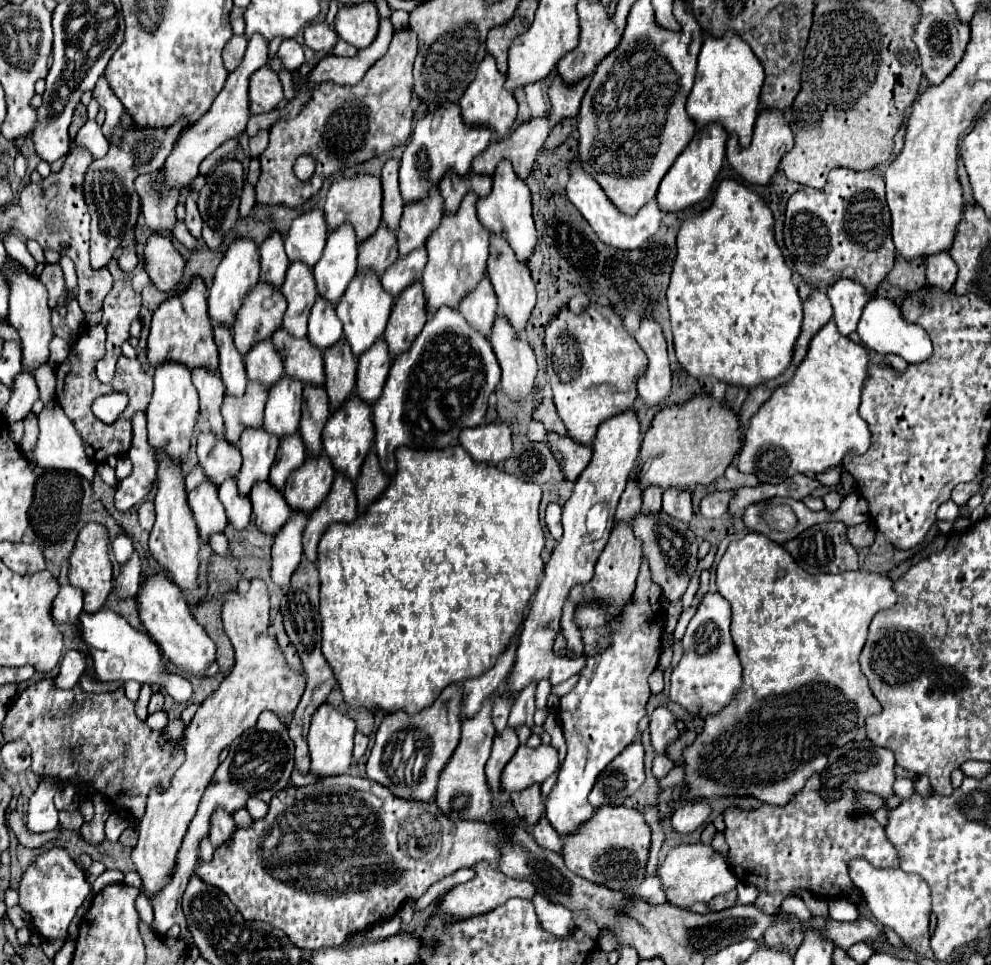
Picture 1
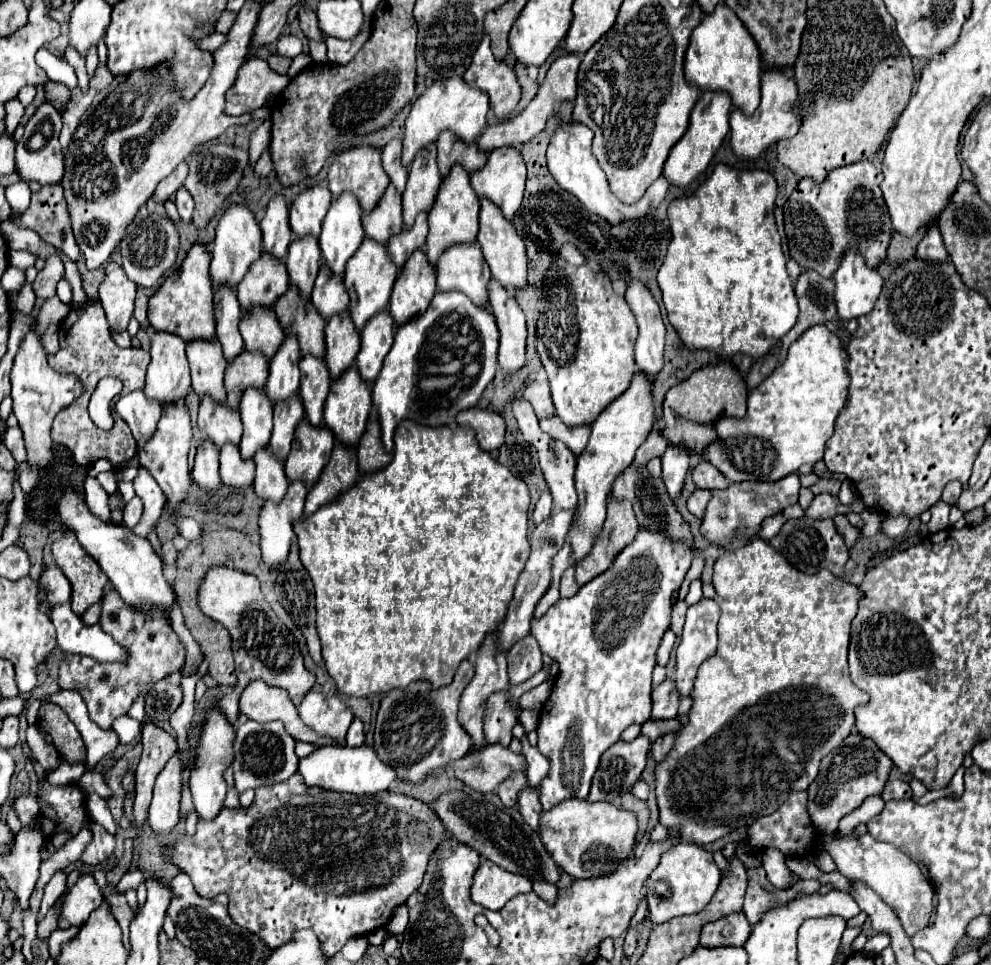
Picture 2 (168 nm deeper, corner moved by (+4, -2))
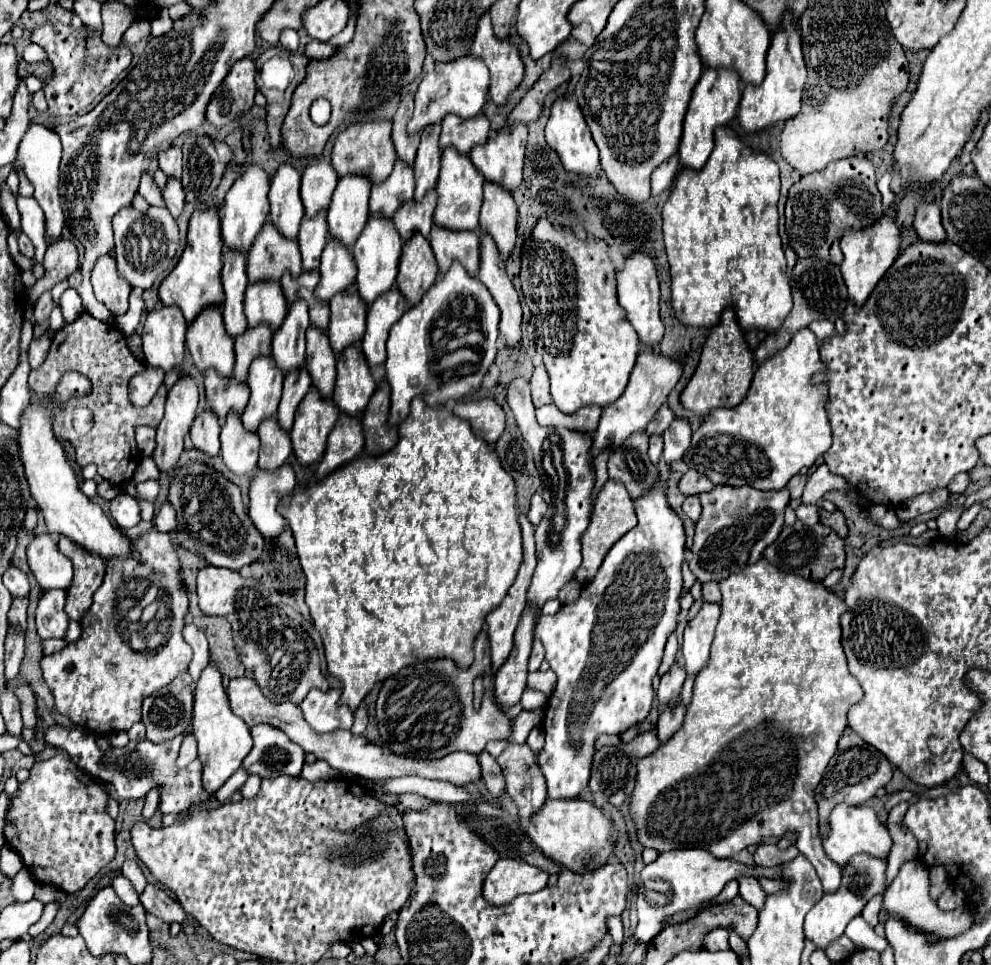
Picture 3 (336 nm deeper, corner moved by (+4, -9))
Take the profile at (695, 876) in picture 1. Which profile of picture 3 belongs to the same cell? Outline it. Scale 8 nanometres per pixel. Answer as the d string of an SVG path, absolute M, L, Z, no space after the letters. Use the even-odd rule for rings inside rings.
M681 849L681 851L661 853L653 863L645 865L645 869L639 875L637 895L635 895L639 925L633 933L633 941L643 943L643 945L649 943L661 931L663 917L673 915L683 909L689 909L693 905L699 905L701 901L707 901L711 897L717 897L721 893L723 885L741 873L749 873L757 879L760 877L780 879L781 866L759 867L733 863L729 859L721 861L703 849Z

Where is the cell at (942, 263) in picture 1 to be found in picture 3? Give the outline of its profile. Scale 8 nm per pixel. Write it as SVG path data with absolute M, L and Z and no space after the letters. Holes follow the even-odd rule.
M921 203L915 211L913 223L921 241L945 241L945 229L941 225L939 203Z

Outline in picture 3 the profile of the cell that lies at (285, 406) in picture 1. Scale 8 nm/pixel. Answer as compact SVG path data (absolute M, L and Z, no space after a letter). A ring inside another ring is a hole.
M297 299L289 305L289 311L283 319L279 331L273 333L271 353L283 373L291 369L299 369L305 363L305 331L309 327L309 313L307 303Z

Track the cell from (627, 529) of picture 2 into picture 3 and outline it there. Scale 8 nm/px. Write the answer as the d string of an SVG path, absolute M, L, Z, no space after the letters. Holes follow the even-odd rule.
M609 479L609 481L601 487L601 491L599 491L599 495L597 495L597 499L595 499L595 507L593 507L593 513L591 513L589 527L587 527L587 531L583 531L583 535L581 535L583 563L579 565L579 571L575 573L575 577L577 577L577 581L579 581L581 585L589 583L589 581L595 577L599 565L603 563L605 553L607 553L631 527L635 527L635 523L637 523L637 517L635 517L635 509L633 509L633 499L627 495L627 489L623 487L623 483L615 483L613 479Z

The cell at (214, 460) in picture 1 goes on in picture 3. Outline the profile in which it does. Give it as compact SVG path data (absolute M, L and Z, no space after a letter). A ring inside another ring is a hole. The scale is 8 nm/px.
M207 371L205 375L205 393L219 421L223 421L229 411L237 411L241 415L249 399L247 381L235 383L235 379L223 379L215 375L215 371Z

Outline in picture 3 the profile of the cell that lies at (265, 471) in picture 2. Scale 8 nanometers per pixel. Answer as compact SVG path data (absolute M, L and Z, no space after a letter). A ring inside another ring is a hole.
M267 419L267 423L263 423L263 427L259 427L257 433L261 437L259 469L281 467L291 453L289 433L283 435L283 431L279 431L279 423L275 423L275 419Z

